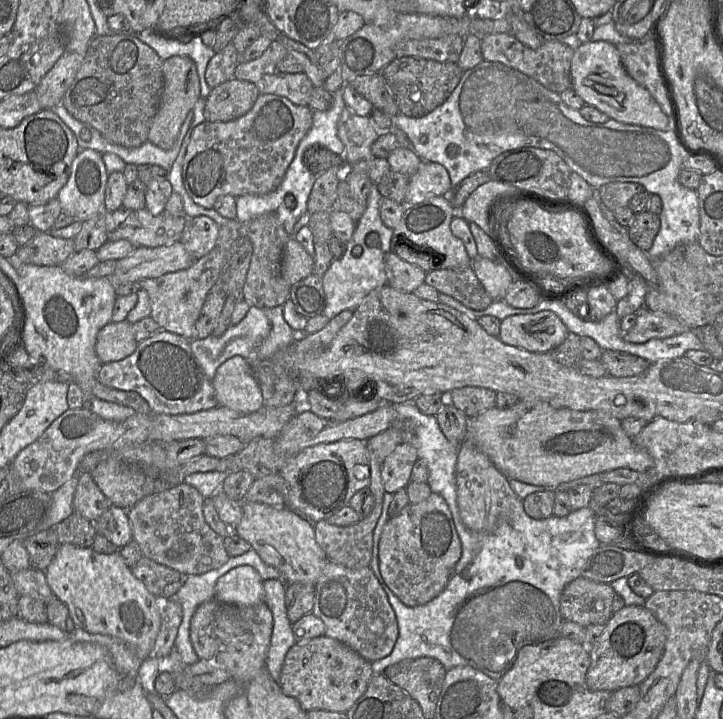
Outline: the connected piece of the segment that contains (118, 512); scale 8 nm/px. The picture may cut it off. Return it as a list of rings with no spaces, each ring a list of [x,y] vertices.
[[[110,505],[110,507],[93,521],[96,533],[103,535],[117,548],[132,540],[131,525],[127,510]]]

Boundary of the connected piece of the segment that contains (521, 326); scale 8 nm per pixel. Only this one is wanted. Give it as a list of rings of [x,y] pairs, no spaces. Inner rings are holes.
[[[551,311],[508,316],[500,322],[498,338],[529,352],[550,353],[564,342],[568,329]]]

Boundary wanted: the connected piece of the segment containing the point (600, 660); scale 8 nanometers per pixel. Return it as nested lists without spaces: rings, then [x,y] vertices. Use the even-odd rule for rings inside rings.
[[[625,606],[612,614],[600,637],[588,646],[590,666],[586,685],[593,691],[615,692],[640,685],[662,658],[667,628],[644,606]]]

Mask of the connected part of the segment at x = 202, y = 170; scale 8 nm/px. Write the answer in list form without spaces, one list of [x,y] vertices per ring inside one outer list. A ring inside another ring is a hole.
[[[260,94],[254,106],[243,116],[228,122],[203,121],[193,131],[182,164],[182,181],[191,199],[199,206],[210,209],[218,197],[263,195],[276,190],[282,183],[299,142],[312,126],[313,110],[300,106],[275,94]]]

